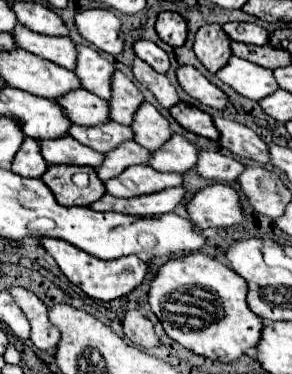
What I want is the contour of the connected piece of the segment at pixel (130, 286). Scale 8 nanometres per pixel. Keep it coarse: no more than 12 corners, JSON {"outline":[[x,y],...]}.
{"outline":[[40,238],[62,274],[104,302],[146,278],[136,256],[100,260],[80,248]]}

